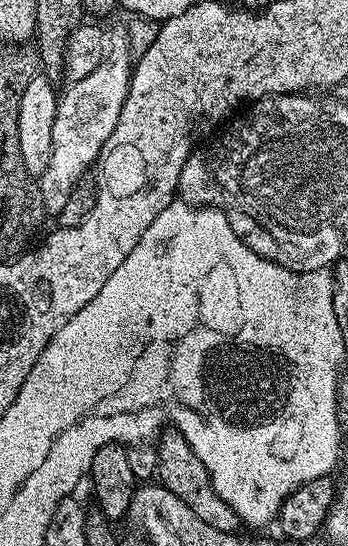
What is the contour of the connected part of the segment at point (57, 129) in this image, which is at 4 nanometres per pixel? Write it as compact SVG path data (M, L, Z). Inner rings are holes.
M120 40L107 47L104 59L84 79L73 81L69 90L59 95L54 116L54 156L50 156L50 164L46 164L46 172L38 176L40 195L44 201L44 209L49 215L60 214L68 206L76 185L84 178L84 173L91 171L96 158L104 150L106 140L110 140L110 132L114 132L114 124L118 124L118 116L122 116L122 108L126 104L128 89L132 83L134 62L129 57L127 41Z

